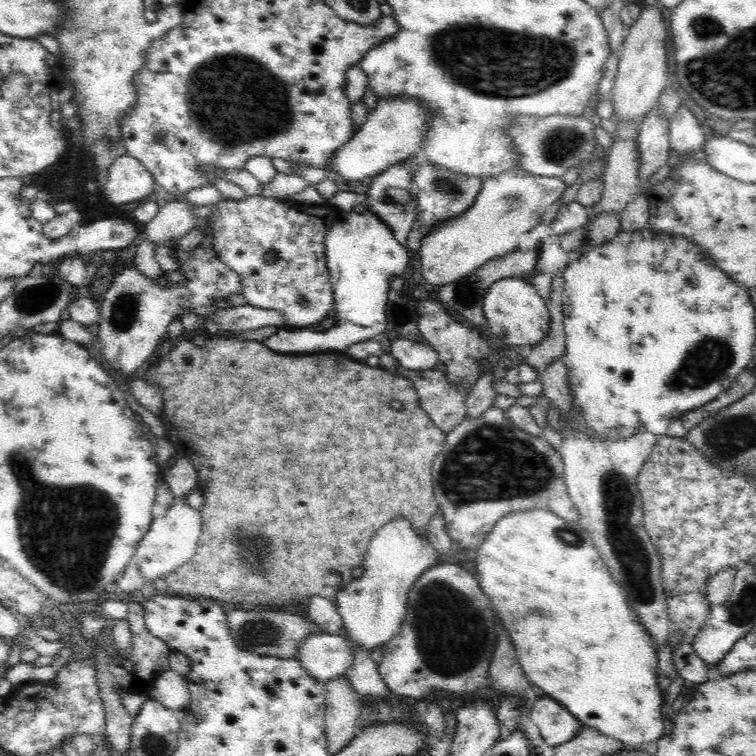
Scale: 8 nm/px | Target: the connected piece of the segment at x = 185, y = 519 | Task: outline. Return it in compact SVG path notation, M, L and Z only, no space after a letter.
M175 497L173 504L161 517L152 519L150 528L137 544L132 558L144 580L164 578L194 556L203 531L201 518L201 510L192 508L184 499Z

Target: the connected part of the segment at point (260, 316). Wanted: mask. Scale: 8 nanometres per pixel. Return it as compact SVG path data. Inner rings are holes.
M251 304L230 306L227 309L217 308L214 315L222 335L244 332L244 330L258 330L264 326L276 326L278 329L291 328L282 313Z

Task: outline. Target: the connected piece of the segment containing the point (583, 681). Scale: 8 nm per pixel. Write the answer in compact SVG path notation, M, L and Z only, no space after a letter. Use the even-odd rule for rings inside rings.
M534 508L526 512L518 512L504 516L496 522L492 532L488 532L486 540L473 552L472 565L478 576L481 589L489 596L491 606L494 606L496 614L500 617L503 628L510 634L514 644L518 660L530 679L530 683L536 685L545 692L545 696L557 700L565 710L574 715L580 724L586 727L598 729L602 734L620 740L624 748L645 747L647 744L656 744L658 738L664 735L664 719L662 707L665 701L665 691L658 684L658 660L657 647L653 636L641 625L640 617L630 607L630 599L626 591L614 581L608 565L600 557L598 549L588 531L582 528L579 521L566 522L549 510Z

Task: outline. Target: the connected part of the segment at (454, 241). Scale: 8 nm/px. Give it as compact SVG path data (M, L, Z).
M520 168L486 178L474 205L464 215L440 222L422 238L418 258L423 279L439 287L450 285L470 277L488 260L515 251L520 236L540 224L546 210L562 199L566 188L561 178L540 177Z

